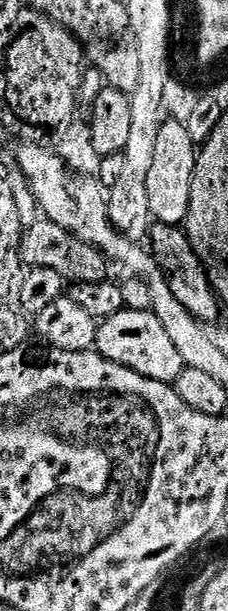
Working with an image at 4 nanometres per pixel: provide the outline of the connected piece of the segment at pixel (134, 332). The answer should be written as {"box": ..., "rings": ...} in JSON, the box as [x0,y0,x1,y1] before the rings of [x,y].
{"box":[97,307,184,383],"rings":[[[127,307],[121,313],[105,318],[98,327],[97,352],[118,365],[128,367],[153,381],[173,383],[184,370],[180,351],[164,331],[164,323],[156,319],[153,311],[142,307]]]}

